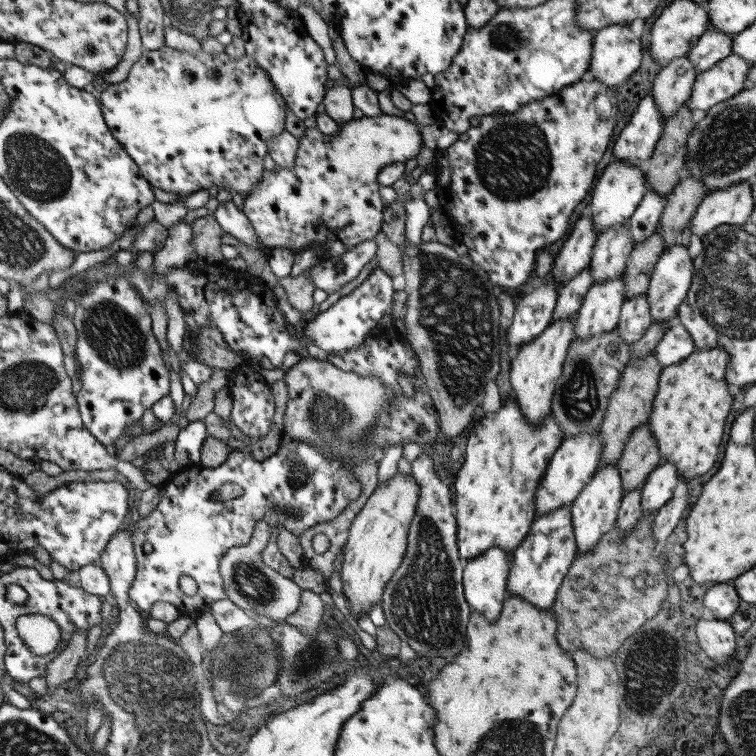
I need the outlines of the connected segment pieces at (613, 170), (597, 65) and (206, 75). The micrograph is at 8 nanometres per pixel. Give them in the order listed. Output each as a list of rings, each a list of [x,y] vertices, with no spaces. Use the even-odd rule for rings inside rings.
[[[612,159],[605,167],[601,176],[597,178],[597,183],[591,190],[589,198],[589,218],[594,231],[599,234],[610,226],[627,223],[635,207],[647,192],[647,186],[644,182],[644,167],[633,167],[628,162]]]
[[[610,24],[601,30],[594,31],[591,43],[591,56],[586,77],[602,82],[615,91],[628,76],[637,70],[642,57],[642,43],[637,36],[633,36],[628,24]]]
[[[165,45],[159,50],[142,49],[141,56],[132,64],[126,78],[119,83],[109,84],[99,96],[101,115],[105,125],[107,125],[107,129],[109,129],[109,133],[123,147],[123,151],[131,157],[131,160],[135,162],[139,175],[157,190],[185,197],[199,189],[212,191],[213,188],[236,191],[243,196],[246,192],[251,191],[251,188],[255,188],[263,174],[263,157],[267,154],[267,140],[271,140],[271,138],[281,134],[281,130],[285,126],[285,105],[283,97],[276,91],[266,72],[247,54],[234,61],[229,59],[224,52],[213,55],[198,49],[197,52],[189,53],[175,50]]]

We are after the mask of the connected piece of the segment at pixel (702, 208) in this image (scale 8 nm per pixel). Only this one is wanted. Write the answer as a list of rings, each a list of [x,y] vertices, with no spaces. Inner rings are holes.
[[[748,181],[712,190],[699,200],[687,227],[701,239],[722,224],[745,224],[754,206]]]

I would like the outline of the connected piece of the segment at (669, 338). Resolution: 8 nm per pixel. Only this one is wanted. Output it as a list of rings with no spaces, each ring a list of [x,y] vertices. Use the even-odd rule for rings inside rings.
[[[680,323],[673,324],[659,339],[652,350],[656,362],[661,367],[671,366],[681,362],[695,351],[692,338]]]

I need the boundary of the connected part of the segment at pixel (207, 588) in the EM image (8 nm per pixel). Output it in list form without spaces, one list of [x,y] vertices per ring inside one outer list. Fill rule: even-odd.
[[[288,439],[261,462],[255,461],[247,452],[229,451],[223,464],[215,468],[199,463],[180,467],[160,488],[159,502],[155,508],[147,516],[139,518],[137,526],[133,526],[130,532],[136,569],[128,598],[145,613],[151,610],[154,602],[167,602],[177,608],[179,616],[187,615],[193,621],[215,600],[225,599],[218,571],[219,559],[228,548],[247,544],[257,521],[264,521],[269,527],[274,525],[276,531],[288,530],[299,537],[306,528],[335,518],[361,494],[361,483],[356,479],[349,461],[332,460],[329,453],[320,451],[315,445]],[[181,576],[189,576],[195,581],[197,592],[193,596],[185,596],[179,589]]]

